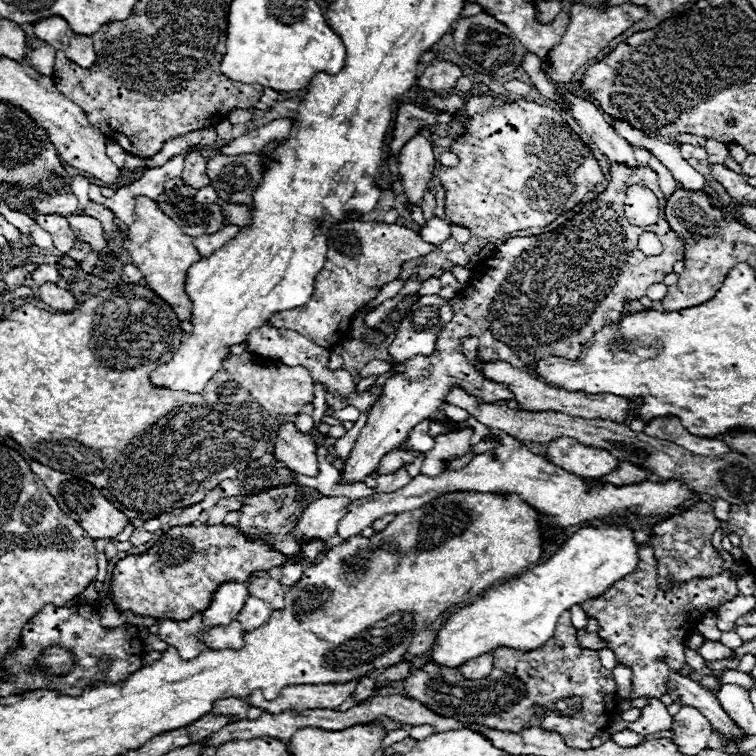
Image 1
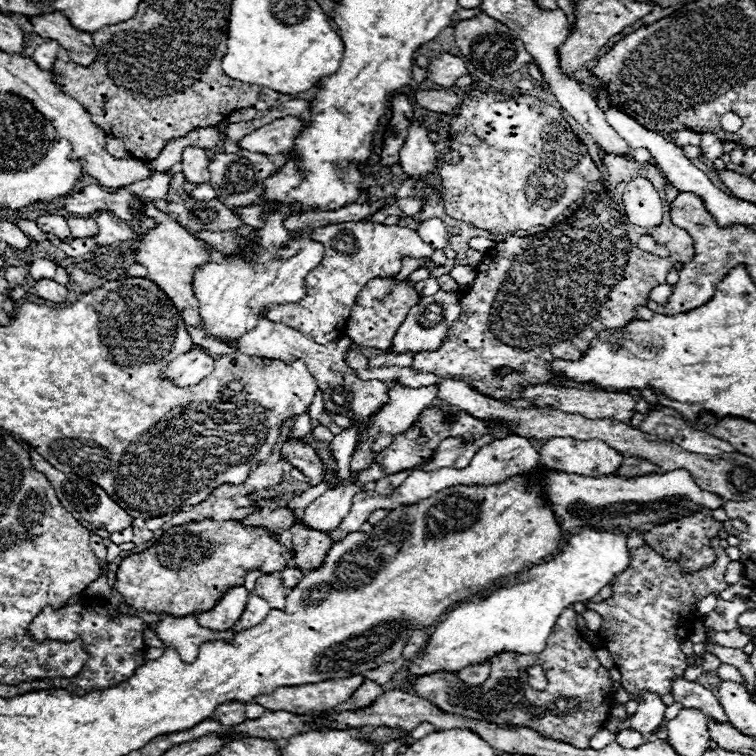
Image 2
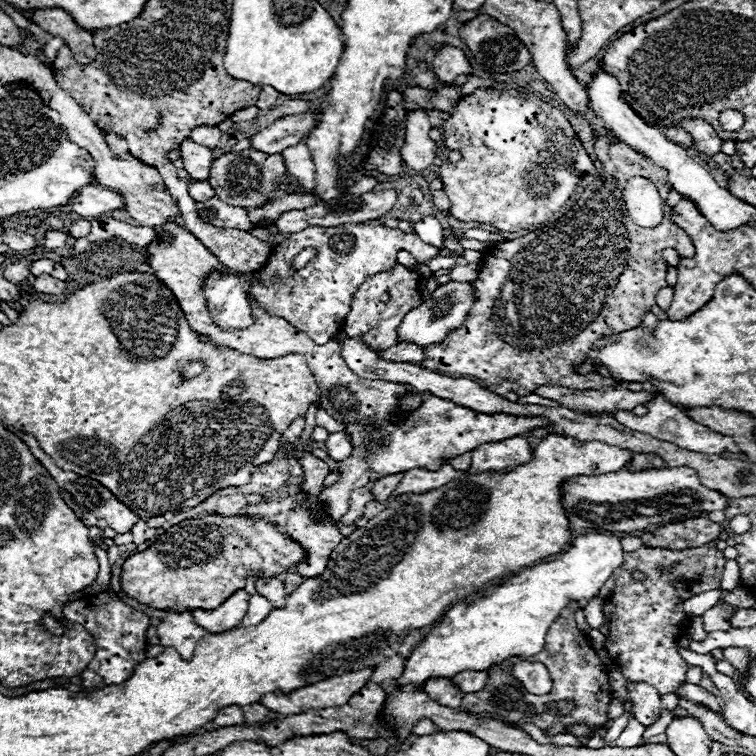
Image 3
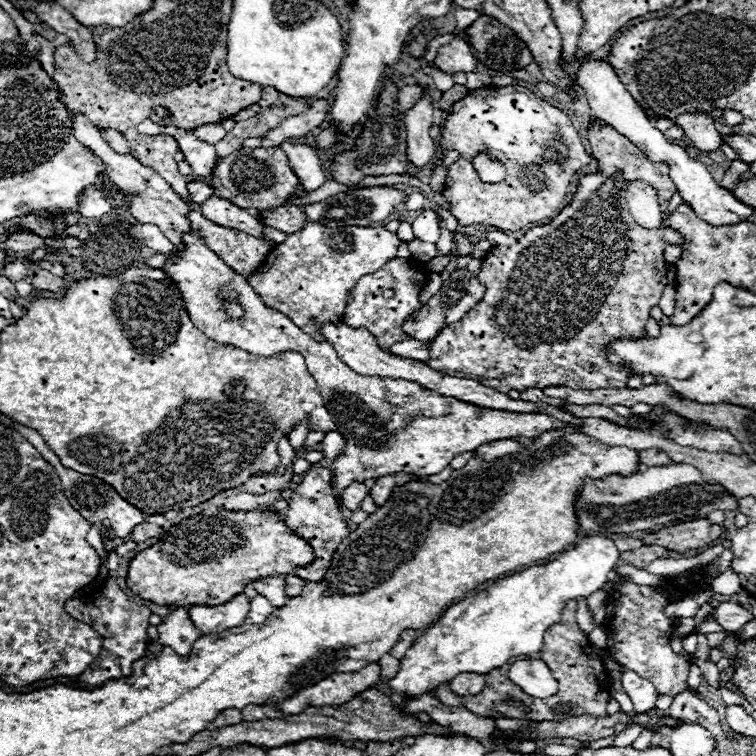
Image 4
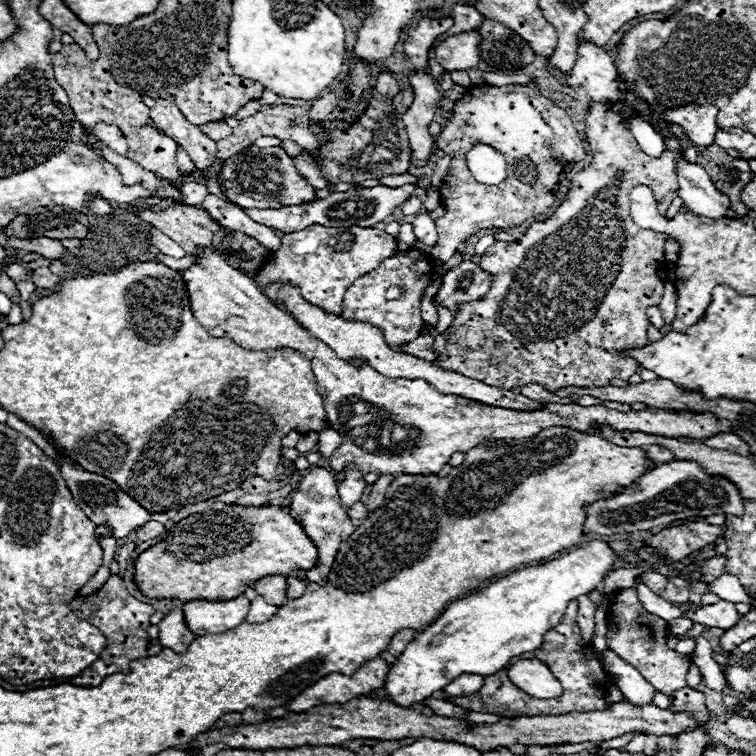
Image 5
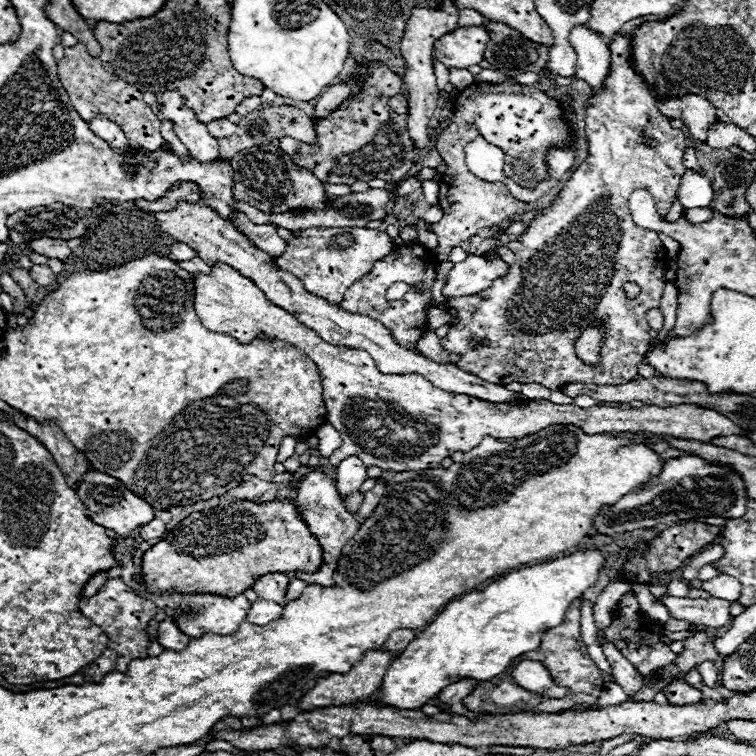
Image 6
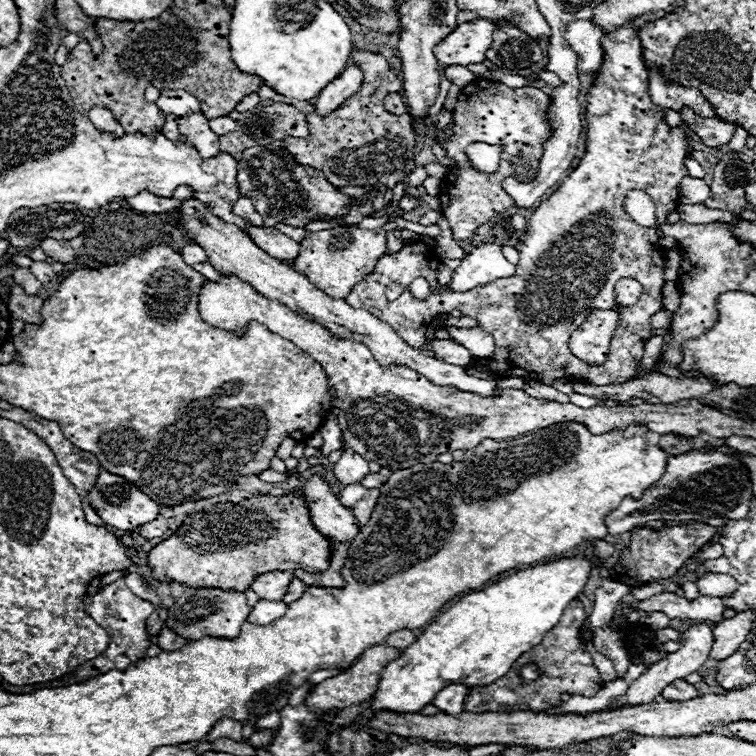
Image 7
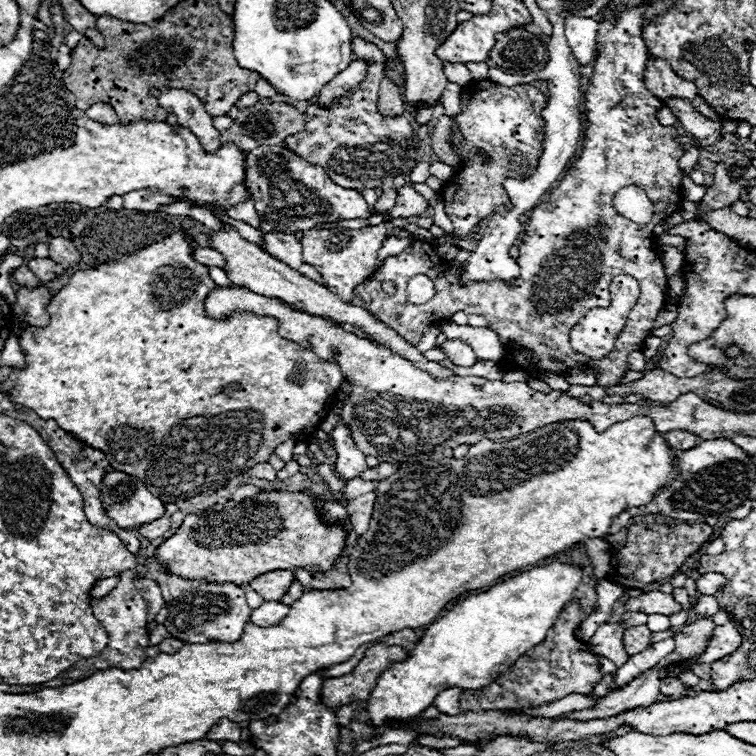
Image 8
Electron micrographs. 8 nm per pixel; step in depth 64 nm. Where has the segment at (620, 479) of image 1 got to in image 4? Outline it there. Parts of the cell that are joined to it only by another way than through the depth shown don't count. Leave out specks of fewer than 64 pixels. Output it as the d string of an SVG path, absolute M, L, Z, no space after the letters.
M650 448L650 450L642 450L640 452L640 462L642 462L642 466L648 466L650 468L650 466L666 466L672 460L668 458L666 452L656 450L656 448Z

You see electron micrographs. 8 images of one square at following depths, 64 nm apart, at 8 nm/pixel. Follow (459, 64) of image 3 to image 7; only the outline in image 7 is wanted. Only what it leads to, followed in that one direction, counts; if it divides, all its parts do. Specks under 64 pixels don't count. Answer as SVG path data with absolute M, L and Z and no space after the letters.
M488 18L458 24L454 32L450 32L440 44L436 44L434 56L444 66L480 64L486 60L486 50L492 44L492 34L500 24L504 22Z

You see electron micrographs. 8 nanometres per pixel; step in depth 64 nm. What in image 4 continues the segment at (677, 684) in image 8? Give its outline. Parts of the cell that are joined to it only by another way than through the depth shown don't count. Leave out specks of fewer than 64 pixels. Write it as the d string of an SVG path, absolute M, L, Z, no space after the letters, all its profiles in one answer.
M688 690L674 696L674 700L672 700L670 708L668 708L668 716L696 722L696 724L704 726L706 730L710 730L710 734L714 738L728 736L726 732L722 732L718 712L712 706L708 706L700 694L692 694Z

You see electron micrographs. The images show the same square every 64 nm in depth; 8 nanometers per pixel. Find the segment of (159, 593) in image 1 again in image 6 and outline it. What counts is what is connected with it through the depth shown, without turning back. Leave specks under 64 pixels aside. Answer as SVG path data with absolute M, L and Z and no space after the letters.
M238 500L234 504L220 502L216 508L206 512L194 512L184 518L168 538L154 544L142 556L142 574L148 592L210 592L222 596L242 594L246 588L268 572L316 572L322 566L322 546L306 526L304 518L298 512L294 500L272 500L272 502L252 502Z

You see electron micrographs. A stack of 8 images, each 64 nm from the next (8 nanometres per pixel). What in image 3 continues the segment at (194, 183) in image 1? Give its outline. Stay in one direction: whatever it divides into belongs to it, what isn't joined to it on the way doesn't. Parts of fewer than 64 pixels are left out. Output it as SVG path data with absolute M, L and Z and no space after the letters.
M184 138L184 142L180 142L180 152L182 152L184 168L192 180L208 180L210 178L210 166L214 162L212 148L200 146L200 144L192 142L190 138Z

